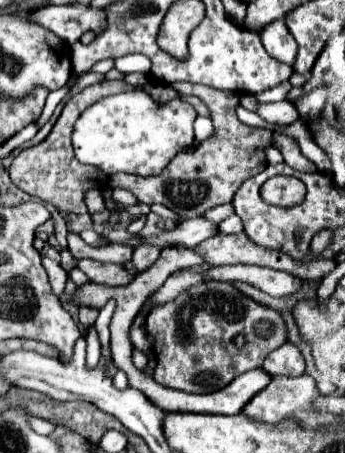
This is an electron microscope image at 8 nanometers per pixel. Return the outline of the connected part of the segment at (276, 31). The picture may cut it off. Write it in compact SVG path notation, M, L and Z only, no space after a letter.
M275 20L275 22L267 24L259 34L261 34L261 42L263 42L265 50L273 58L293 66L293 60L297 54L297 42L291 36L285 20Z

